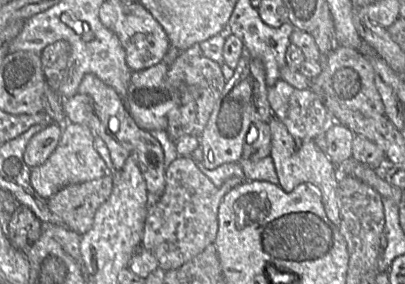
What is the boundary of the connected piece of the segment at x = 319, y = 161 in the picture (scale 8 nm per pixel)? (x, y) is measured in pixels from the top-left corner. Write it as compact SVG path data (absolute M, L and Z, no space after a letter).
M278 119L269 121L271 130L272 159L278 178L278 185L287 193L293 191L301 184L310 184L321 194L322 202L328 218L340 225L340 206L338 198L339 181L337 177L337 165L318 147L315 141L301 140L293 137L286 126Z

